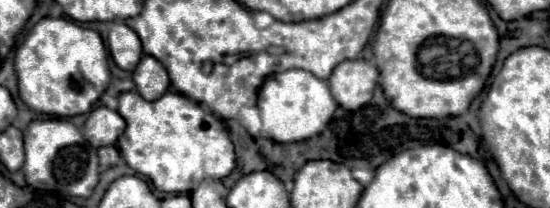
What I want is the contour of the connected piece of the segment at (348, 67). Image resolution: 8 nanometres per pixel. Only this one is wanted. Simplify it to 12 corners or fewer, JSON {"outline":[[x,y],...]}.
{"outline":[[346,60],[328,82],[344,110],[360,110],[374,94],[378,70]]}

